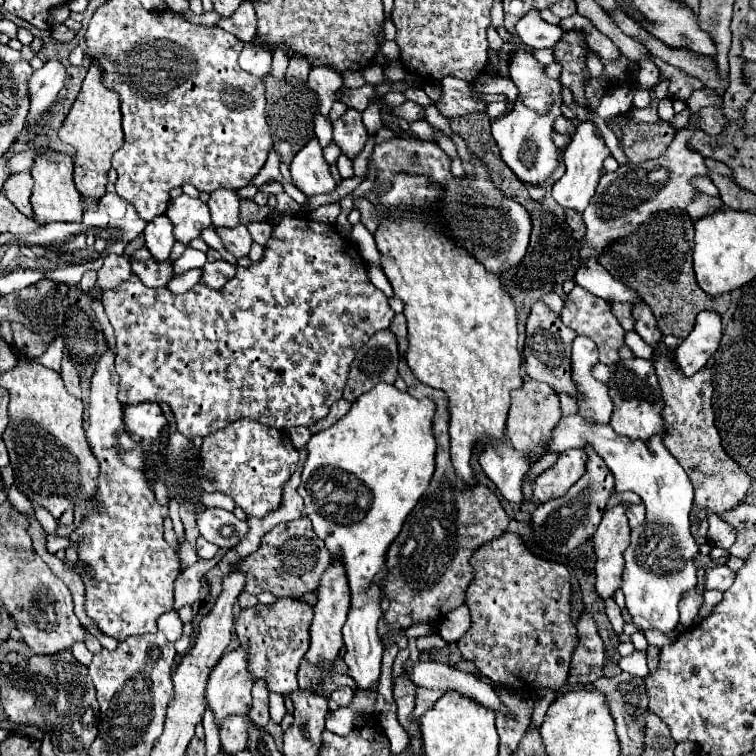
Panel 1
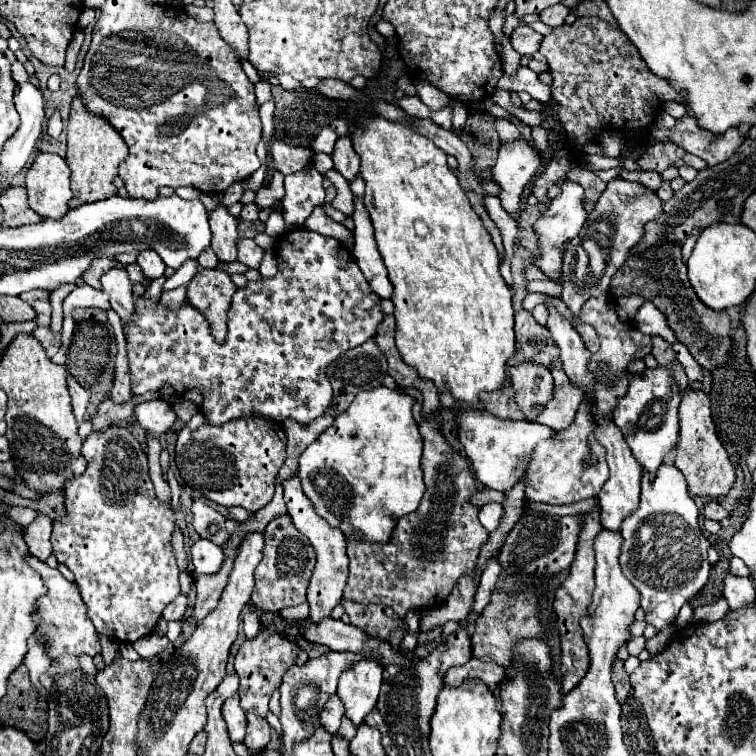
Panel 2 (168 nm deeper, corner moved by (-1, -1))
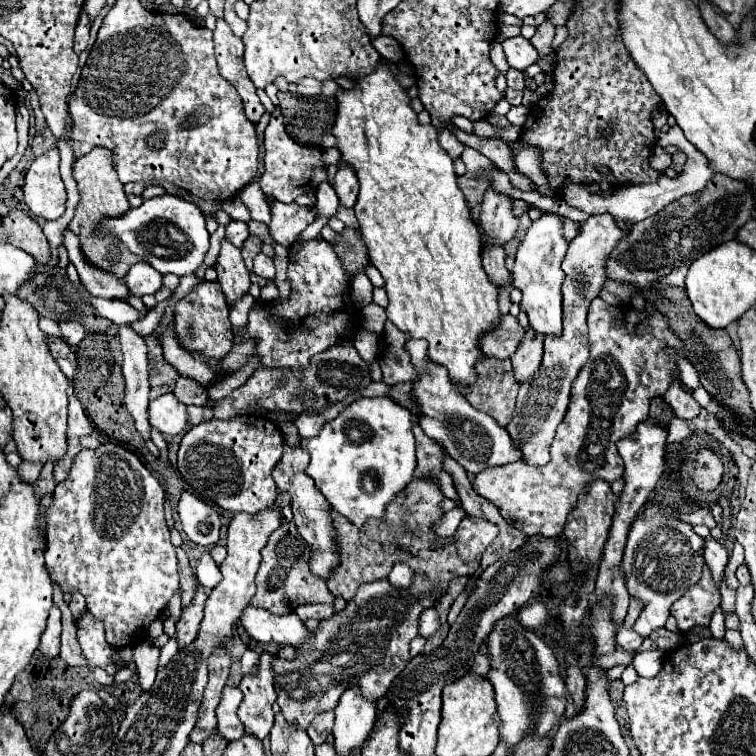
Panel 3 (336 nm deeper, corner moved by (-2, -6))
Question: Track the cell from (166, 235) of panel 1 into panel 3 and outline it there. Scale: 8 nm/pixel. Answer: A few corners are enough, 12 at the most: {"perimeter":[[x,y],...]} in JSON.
{"perimeter":[[140,261],[124,281],[136,297],[156,293],[162,275]]}

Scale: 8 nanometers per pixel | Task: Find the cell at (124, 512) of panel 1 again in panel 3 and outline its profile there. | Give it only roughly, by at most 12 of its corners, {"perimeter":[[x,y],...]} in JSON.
{"perimeter":[[116,443],[82,449],[46,567],[114,649],[178,591],[164,489]]}

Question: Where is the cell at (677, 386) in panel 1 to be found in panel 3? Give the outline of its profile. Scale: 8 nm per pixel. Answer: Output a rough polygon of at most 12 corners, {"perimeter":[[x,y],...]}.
{"perimeter":[[698,447],[692,483],[714,491],[724,475],[720,457]]}

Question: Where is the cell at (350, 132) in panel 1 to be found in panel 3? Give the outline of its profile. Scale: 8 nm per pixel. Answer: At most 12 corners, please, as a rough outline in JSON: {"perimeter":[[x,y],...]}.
{"perimeter":[[342,161],[334,181],[340,203],[354,207],[358,197],[356,173]]}

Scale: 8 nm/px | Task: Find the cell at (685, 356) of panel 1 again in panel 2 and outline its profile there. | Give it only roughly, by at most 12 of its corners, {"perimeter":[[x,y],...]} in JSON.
{"perimeter":[[667,368],[629,376],[613,414],[643,470],[679,438],[681,394]]}

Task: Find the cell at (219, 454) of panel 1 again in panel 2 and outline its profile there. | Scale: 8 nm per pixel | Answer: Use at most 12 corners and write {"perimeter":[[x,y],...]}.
{"perimeter":[[267,418],[183,428],[183,482],[225,508],[273,498],[285,430]]}

